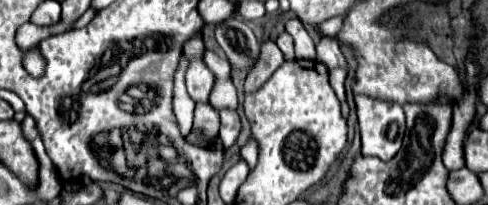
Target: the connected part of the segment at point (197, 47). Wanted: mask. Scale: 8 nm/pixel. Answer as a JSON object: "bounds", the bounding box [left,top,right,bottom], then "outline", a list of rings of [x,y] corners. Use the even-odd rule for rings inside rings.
{"bounds":[183,34,205,58],"outline":[[[195,34],[193,38],[189,38],[185,44],[183,44],[183,52],[189,54],[191,58],[199,58],[203,54],[205,46],[203,46],[203,38],[201,34]]]}

